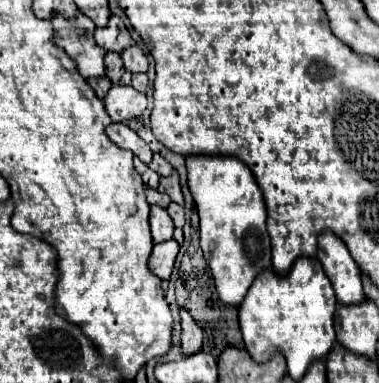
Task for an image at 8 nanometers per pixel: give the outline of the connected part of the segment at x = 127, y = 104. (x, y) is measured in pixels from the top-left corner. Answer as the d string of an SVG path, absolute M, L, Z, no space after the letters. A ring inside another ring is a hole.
M118 82L112 84L108 96L104 98L104 106L112 122L126 122L130 118L140 116L146 110L146 94Z

